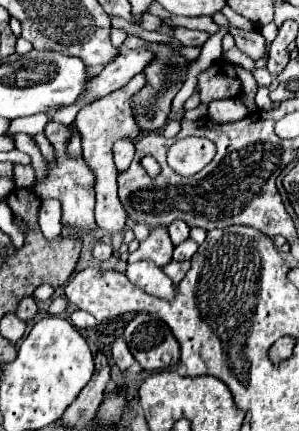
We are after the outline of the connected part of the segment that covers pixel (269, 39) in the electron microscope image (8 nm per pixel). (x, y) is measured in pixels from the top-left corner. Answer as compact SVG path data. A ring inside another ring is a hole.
M271 22L267 25L260 26L258 28L259 28L259 32L261 33L261 35L265 38L267 52L269 52L271 48L271 44L273 43L273 40L277 36L278 27L274 24L274 22Z

